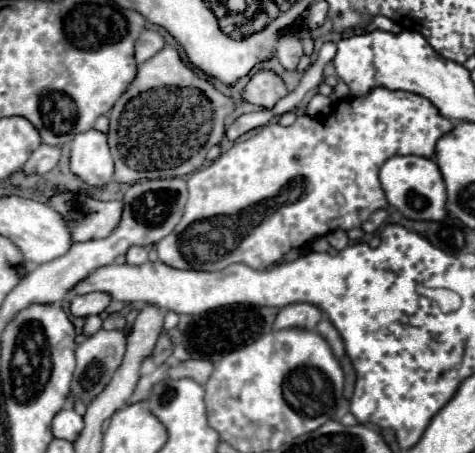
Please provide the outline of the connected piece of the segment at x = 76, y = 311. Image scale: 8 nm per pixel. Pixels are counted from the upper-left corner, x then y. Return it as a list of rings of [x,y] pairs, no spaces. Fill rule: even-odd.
[[[87,293],[87,295],[73,295],[71,297],[71,309],[69,313],[73,317],[89,317],[99,315],[107,309],[111,303],[111,297],[107,293]]]

